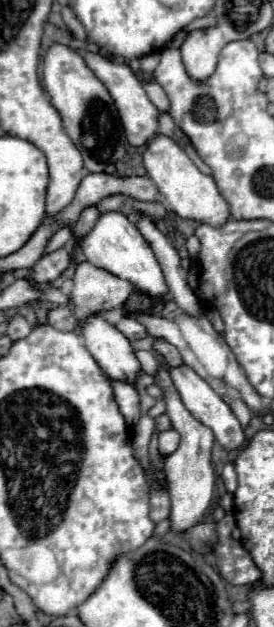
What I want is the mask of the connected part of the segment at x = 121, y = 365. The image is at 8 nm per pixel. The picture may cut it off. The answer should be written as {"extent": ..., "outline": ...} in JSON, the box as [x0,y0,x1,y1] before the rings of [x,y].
{"extent":[80,315,142,383],"outline":[[[92,315],[80,327],[80,335],[86,349],[110,381],[136,383],[142,373],[140,361],[136,359],[130,341],[116,327],[112,327],[102,315]]]}

